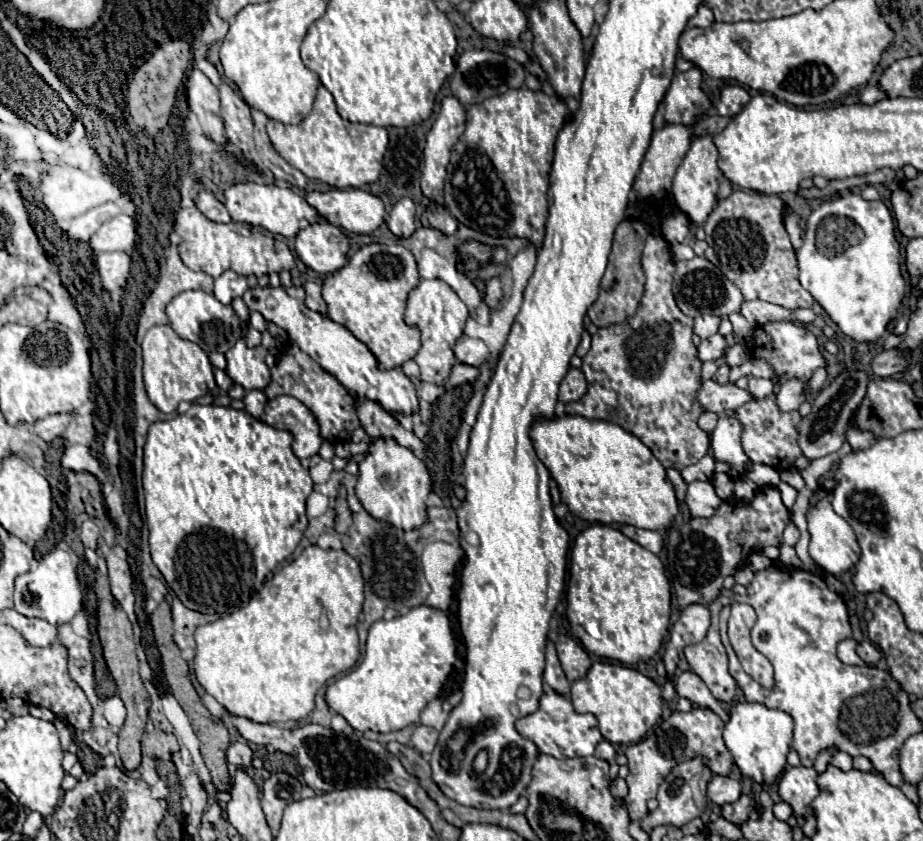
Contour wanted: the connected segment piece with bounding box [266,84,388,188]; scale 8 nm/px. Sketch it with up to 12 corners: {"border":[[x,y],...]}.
{"border":[[320,84],[296,126],[268,120],[274,150],[334,188],[378,180],[388,132],[352,124]]}

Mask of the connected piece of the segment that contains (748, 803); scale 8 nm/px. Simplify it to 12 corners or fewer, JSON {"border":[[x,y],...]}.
{"border":[[750,794],[738,802],[722,806],[721,815],[734,824],[748,820],[756,808]]}

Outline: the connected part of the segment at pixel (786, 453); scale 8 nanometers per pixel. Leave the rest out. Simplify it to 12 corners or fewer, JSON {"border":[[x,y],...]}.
{"border":[[774,394],[734,412],[742,448],[756,464],[784,470],[802,454],[801,415]]}

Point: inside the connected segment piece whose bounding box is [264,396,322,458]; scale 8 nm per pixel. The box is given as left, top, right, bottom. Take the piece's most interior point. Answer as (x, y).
(285, 413)

